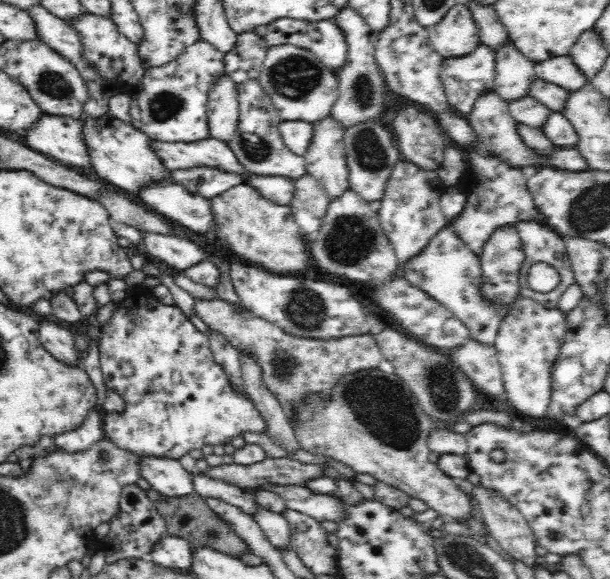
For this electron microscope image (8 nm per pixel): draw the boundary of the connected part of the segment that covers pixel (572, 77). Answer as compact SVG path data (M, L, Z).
M557 55L536 63L537 78L553 82L572 93L590 84L590 79L581 71L571 55Z

